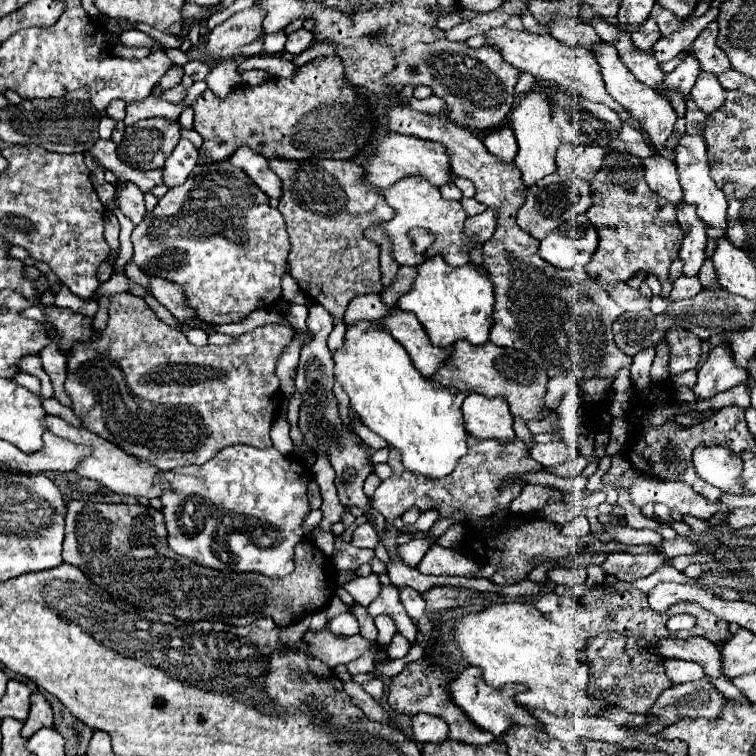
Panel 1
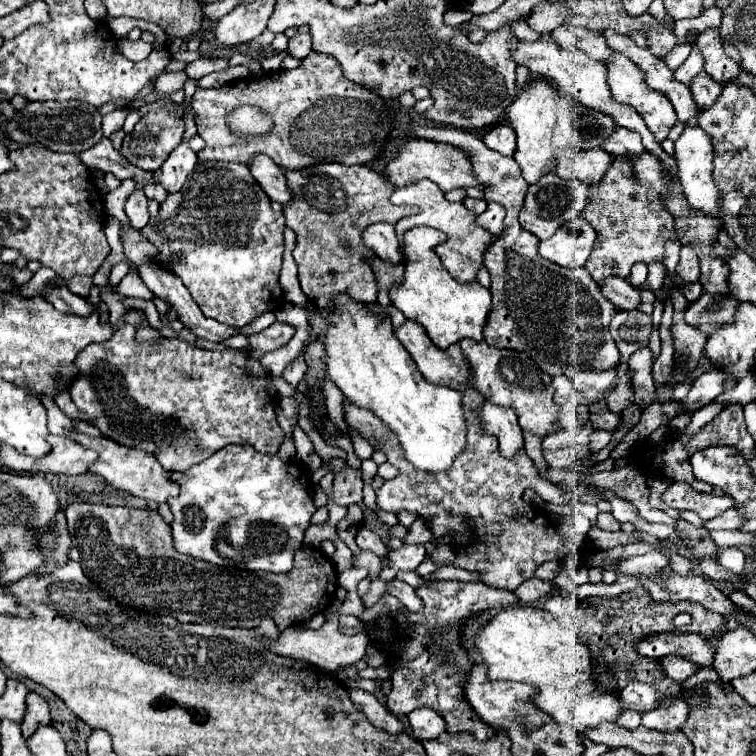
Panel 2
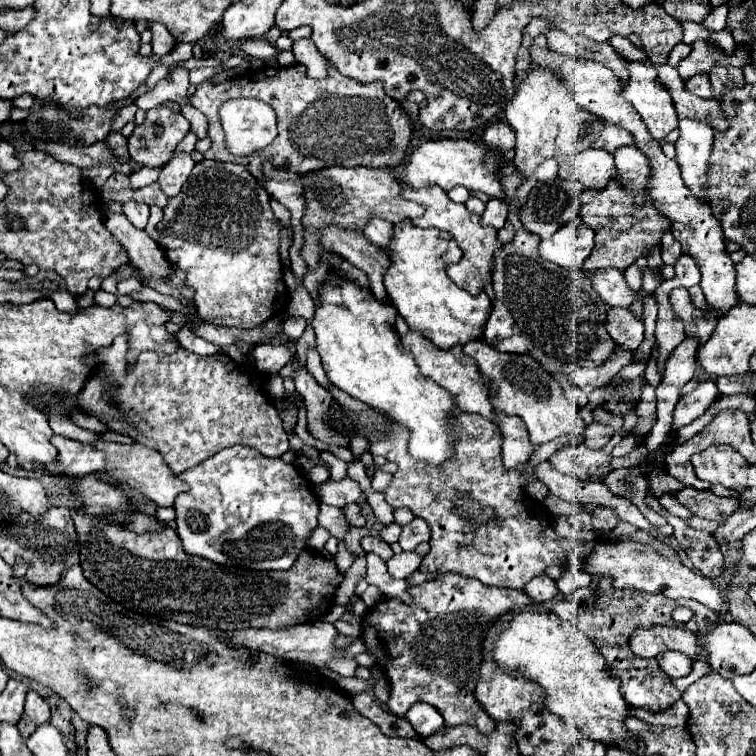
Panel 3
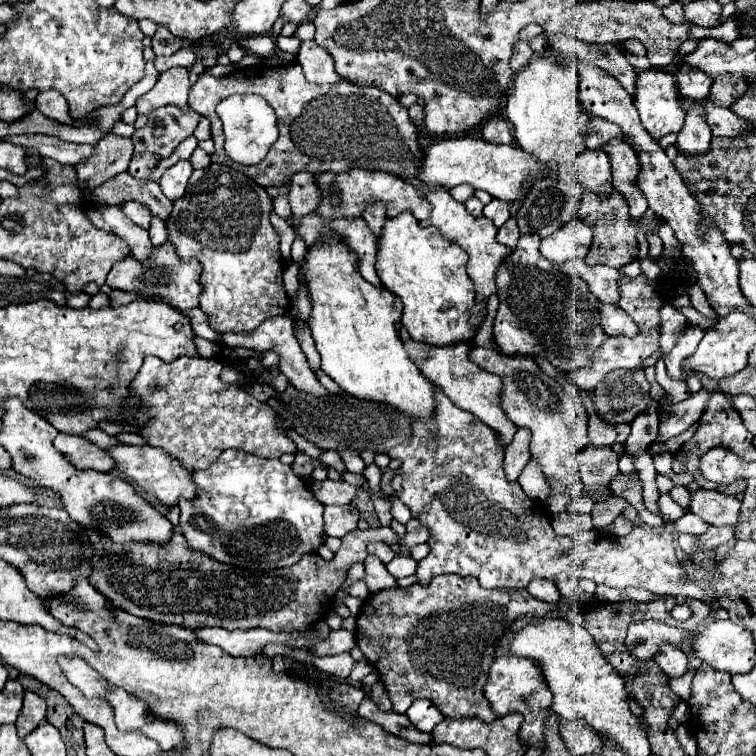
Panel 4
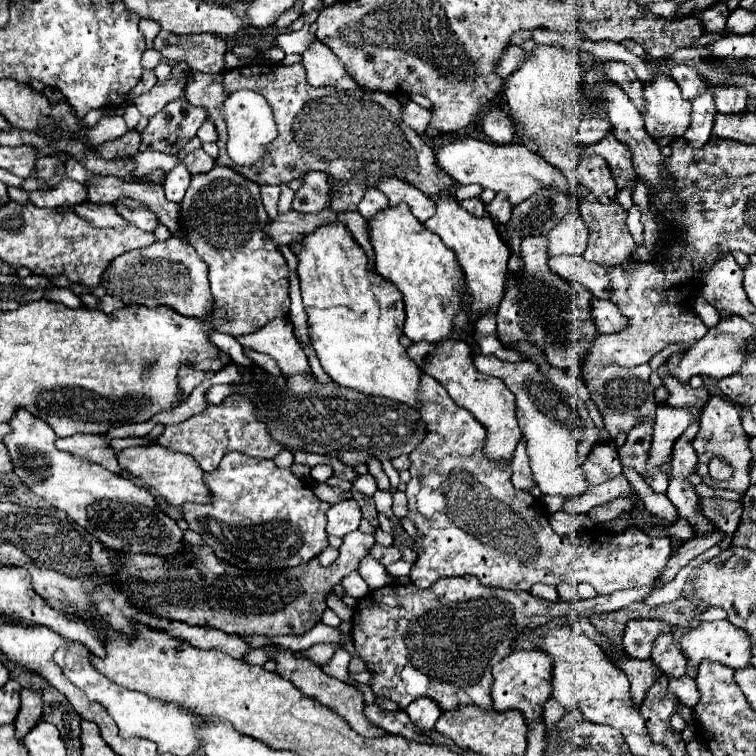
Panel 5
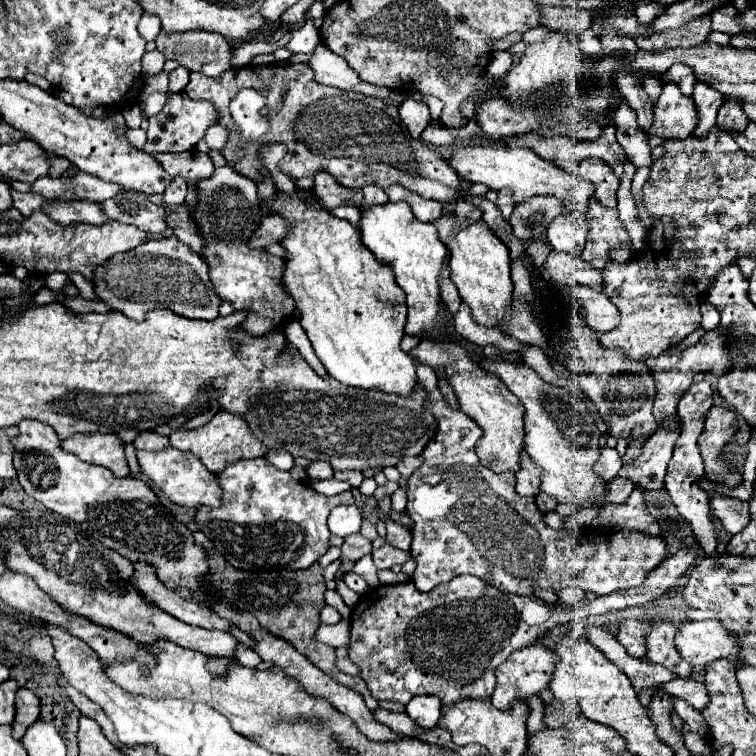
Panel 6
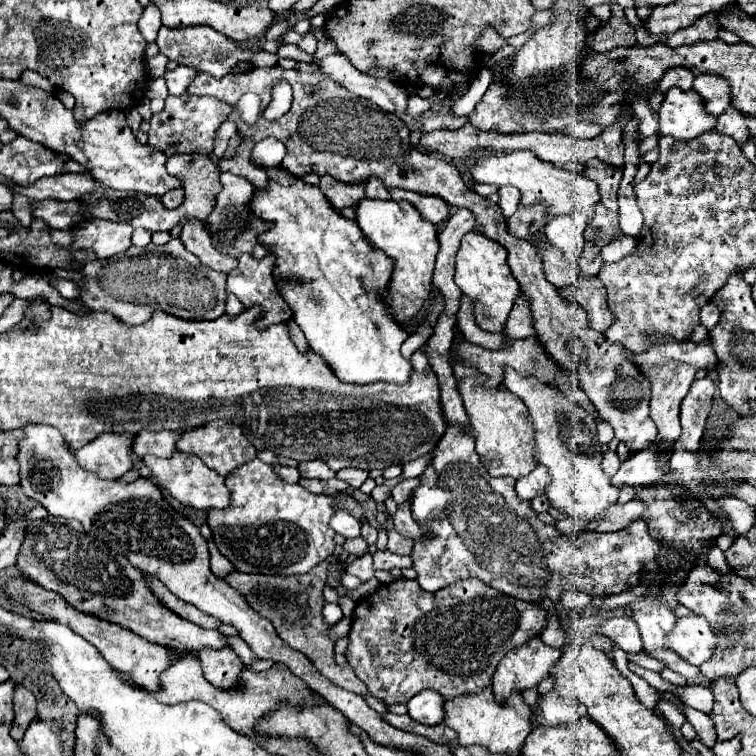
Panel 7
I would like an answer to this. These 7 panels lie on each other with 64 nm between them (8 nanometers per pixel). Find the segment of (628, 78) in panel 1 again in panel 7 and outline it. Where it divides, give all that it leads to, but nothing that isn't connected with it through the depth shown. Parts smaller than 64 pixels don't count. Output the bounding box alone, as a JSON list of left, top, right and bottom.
[658,88,716,140]

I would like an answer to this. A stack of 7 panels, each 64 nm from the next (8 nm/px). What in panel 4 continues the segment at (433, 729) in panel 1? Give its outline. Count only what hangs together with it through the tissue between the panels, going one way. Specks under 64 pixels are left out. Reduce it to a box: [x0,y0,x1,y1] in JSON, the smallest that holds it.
[406,700,444,732]

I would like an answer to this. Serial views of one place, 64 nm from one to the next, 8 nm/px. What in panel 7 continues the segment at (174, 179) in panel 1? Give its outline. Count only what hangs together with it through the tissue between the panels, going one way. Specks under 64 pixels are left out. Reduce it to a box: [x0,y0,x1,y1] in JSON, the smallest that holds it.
[162,188,184,208]

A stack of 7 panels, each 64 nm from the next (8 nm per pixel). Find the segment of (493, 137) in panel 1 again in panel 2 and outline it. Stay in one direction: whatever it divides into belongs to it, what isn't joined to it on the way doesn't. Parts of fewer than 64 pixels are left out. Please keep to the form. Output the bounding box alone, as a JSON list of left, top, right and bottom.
[482,124,516,156]

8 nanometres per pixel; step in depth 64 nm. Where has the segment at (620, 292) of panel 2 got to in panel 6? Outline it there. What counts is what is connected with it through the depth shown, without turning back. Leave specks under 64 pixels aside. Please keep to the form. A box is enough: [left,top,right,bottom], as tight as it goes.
[544,252,604,292]

